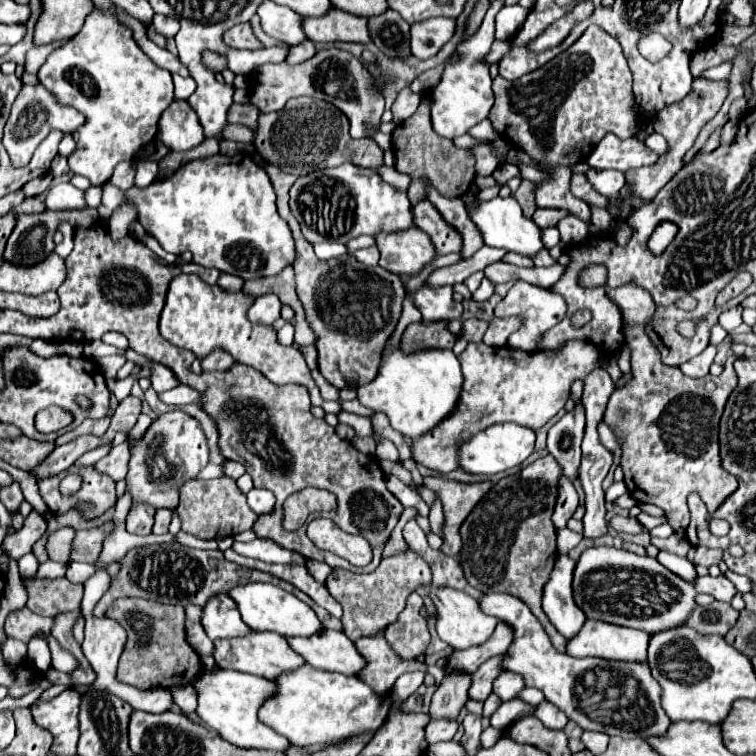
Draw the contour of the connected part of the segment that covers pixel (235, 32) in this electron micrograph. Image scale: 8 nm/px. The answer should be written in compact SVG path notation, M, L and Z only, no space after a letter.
M236 24L232 30L224 32L224 44L232 48L244 48L244 50L260 50L264 48L256 36L252 34L250 24Z

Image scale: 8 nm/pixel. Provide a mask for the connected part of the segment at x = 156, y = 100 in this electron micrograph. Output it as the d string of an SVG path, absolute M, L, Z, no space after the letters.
M94 8L92 14L86 18L84 28L66 44L58 46L48 60L42 64L38 72L40 84L56 94L58 102L66 106L74 106L86 118L86 122L72 132L76 142L76 150L68 156L68 166L72 172L86 176L86 170L112 170L116 162L130 160L134 152L146 146L158 134L158 120L162 112L174 100L174 86L172 74L168 70L158 68L134 42L132 30L118 24L112 16L102 14L102 10Z

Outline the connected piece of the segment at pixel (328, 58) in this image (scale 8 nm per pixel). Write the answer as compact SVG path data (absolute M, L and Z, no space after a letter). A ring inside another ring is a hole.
M340 48L320 50L318 54L314 54L312 58L308 58L298 66L288 66L286 62L282 66L256 66L248 76L248 90L250 90L250 102L260 112L282 110L284 104L296 96L312 96L328 100L348 116L352 138L372 136L374 132L370 132L368 126L376 126L376 122L380 122L380 116L384 112L384 98L376 98L376 94L368 90L366 66L350 52ZM330 82L340 84L340 90L334 96L326 94L326 86Z

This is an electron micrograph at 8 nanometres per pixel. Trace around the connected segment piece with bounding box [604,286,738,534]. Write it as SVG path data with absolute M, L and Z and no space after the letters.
M622 286L620 290L612 290L612 300L620 304L624 310L624 318L628 322L628 348L630 348L630 364L632 364L632 382L616 390L610 400L608 408L604 412L606 422L616 430L616 434L622 440L622 470L624 470L624 482L628 486L628 492L638 502L650 502L658 508L662 508L668 518L670 526L682 534L688 526L686 516L686 498L690 492L698 492L708 506L710 512L714 512L724 500L738 488L738 480L722 470L720 466L720 450L718 450L718 422L720 414L724 410L724 404L730 396L730 392L736 388L736 372L734 372L734 360L736 356L730 356L726 360L724 372L720 376L704 376L704 378L688 378L682 374L680 368L672 368L660 362L660 354L650 342L650 338L644 334L644 326L648 324L648 318L654 314L656 306L652 298L648 298L646 290L640 290L638 286Z

